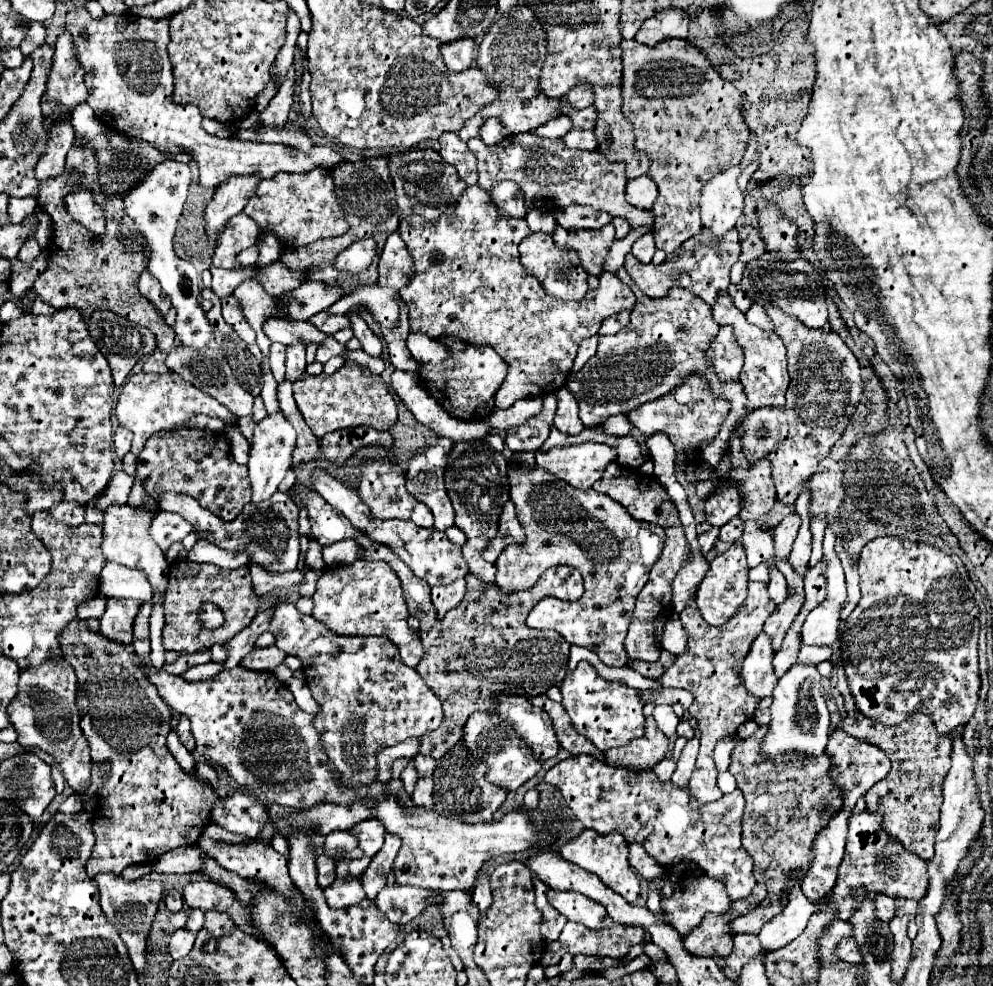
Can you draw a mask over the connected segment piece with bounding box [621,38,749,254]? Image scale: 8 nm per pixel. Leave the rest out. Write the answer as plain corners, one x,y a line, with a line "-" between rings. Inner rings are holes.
623,40
623,114
633,122
635,148
651,158
649,176
659,186
659,196
653,206
655,246
673,254
687,238
701,232
699,200
703,184
717,174
719,166
739,164
747,140
749,128
739,116
741,94
735,86
719,76
707,54
693,48
687,40
665,40
657,46
645,46
635,40

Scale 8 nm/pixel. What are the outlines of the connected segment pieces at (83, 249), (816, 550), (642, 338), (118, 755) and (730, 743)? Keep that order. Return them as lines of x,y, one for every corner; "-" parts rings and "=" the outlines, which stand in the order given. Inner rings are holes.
89,148
69,150
63,174
41,182
39,206
45,208
45,212
53,220
53,236
47,246
47,268
43,274
39,274
33,288
41,296
41,300
53,308
77,306
79,310
83,310
87,318
95,310
113,310
115,314
121,314
127,320
149,328
157,336
157,350
149,356
143,370
163,374
167,372
165,358
171,348
179,346
179,342
173,328
167,326
163,314
137,290
139,276
145,270
145,258
149,258
145,238
141,238
141,232
137,230
137,226
133,226
129,214
125,214
125,204
121,202
121,198
115,196
109,200
101,190
99,192
97,190
99,190
97,160
-
73,178
85,182
85,186
89,186
89,192
93,192
95,202
105,210
107,220
105,234
97,236
91,230
85,230
85,226
81,226
77,220
69,218
69,212
65,210
65,194
73,190
=
815,518
811,522
811,532
813,532
813,554
811,554
811,560
809,560
809,566
815,566
821,556
823,556
823,532
827,528
827,522
825,518
=
621,268
617,276
633,288
637,304
631,312
629,324
613,336
601,336
597,350
599,354
589,358
583,370
569,378
567,388
573,392
579,404
579,418
585,426
603,424
613,414
627,414
649,400
665,396
679,382
683,382
687,374
697,372
711,382
711,390
715,394
725,396
731,402
731,412
723,422
719,436
703,448
705,462
711,466
717,464
727,450
727,442
737,422
747,414
747,396
739,380
721,382
705,356
709,342
713,342
719,330
719,324
711,316
711,306
685,290
673,290
667,298
653,300
637,288
637,284
627,276
625,268
=
73,620
69,626
65,626
65,630
61,630
61,652
77,674
77,708
83,714
79,726
89,742
91,760
93,764
109,764
105,782
97,792
99,798
95,798
95,802
99,804
99,816
95,816
93,820
95,846
85,866
89,878
99,872
121,874
131,864
153,864
161,854
173,848
195,846
197,838
209,824
211,806
219,802
219,796
213,788
203,786
189,774
185,774
169,752
169,706
161,700
157,688
145,678
143,670
133,664
133,646
109,642
109,638
105,638
103,634
89,630
89,626
85,626
85,620
=
725,736
721,744
715,746
715,764
717,764
717,770
727,770
729,768
729,762
731,762
731,752
737,744
739,736

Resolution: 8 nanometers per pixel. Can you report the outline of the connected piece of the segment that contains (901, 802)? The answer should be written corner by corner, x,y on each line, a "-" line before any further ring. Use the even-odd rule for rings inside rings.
921,712
911,714
905,722
897,726
881,726
881,722
863,718
861,722
851,724
847,732
851,736
857,736
859,740
873,742
893,762
891,772
865,794
867,810
883,814
883,828
907,850
923,860
933,858
939,808
943,802
941,786
951,766
951,738
947,734
937,734
937,728
933,726
929,714

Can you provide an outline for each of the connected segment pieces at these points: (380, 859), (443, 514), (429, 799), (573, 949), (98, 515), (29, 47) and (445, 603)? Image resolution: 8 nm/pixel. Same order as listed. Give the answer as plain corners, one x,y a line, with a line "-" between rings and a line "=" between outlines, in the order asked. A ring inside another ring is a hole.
387,834
383,848
373,856
369,868
363,874
363,888
369,900
375,900
377,894
383,890
399,848
401,848
401,838
397,838
397,834
=
437,480
437,490
431,490
427,494
419,494
417,500
429,506
429,510
435,516
435,528
437,530
447,530
449,526
453,526
455,512
453,512
451,500
449,500
449,496
447,496
441,480
=
419,776
411,798
417,806
429,810
433,806
433,776
=
605,918
601,922
603,926
597,928
597,930
589,930
581,924
573,924
573,922
567,922
559,940
555,942
549,942
543,956
541,956
541,966
551,966
551,964
559,964
563,954
589,954
589,956
609,956
609,958
615,958
615,960
621,960
631,946
639,944
645,940
645,930
639,928
639,926
627,926
627,924
615,924
611,922
611,918
=
99,494
88,502
85,507
85,522
87,524
102,524
103,522
103,512
100,510
95,510
94,503
97,501
=
33,22
25,40
22,41
20,45
20,50
24,56
31,54
37,46
45,43
45,38
47,36
46,28
41,24
41,22
=
463,578
457,582
451,582
449,586
433,586
431,588
431,598
433,598
433,604
439,610
439,614
445,614
447,610
455,608
463,596
465,596
465,580

